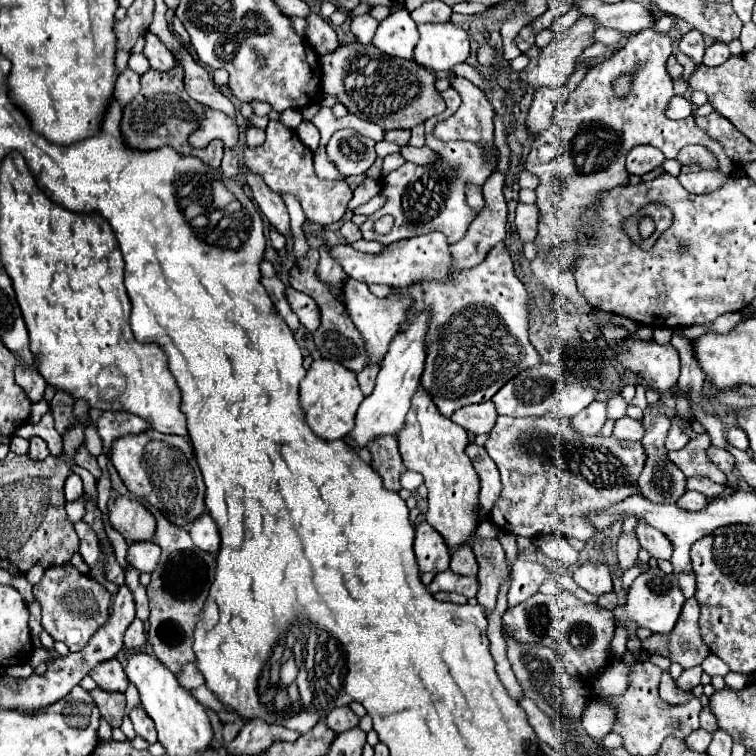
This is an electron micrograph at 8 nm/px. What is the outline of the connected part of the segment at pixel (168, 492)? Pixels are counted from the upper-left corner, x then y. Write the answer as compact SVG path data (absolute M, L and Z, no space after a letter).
M146 430L136 436L124 436L116 440L112 448L112 464L118 468L118 474L124 480L126 488L152 506L158 502L160 512L172 524L184 528L206 512L206 488L202 482L202 472L196 464L194 450L184 436L160 434L156 430Z

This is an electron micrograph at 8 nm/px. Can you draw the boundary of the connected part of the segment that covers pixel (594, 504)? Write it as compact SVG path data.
M548 412L534 418L512 418L498 416L488 440L486 450L496 462L502 476L502 492L490 512L490 522L498 528L516 536L538 536L538 534L564 534L578 540L588 540L594 528L588 524L588 512L598 512L614 506L616 502L638 492L638 476L644 468L646 452L642 442L622 442L614 436L576 436L570 428L568 416Z

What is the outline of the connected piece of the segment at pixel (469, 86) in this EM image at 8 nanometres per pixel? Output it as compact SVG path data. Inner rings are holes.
M450 76L452 78L452 86L460 92L462 104L458 108L458 112L454 116L450 116L448 120L440 122L434 130L434 134L442 141L450 141L451 138L458 138L458 140L472 140L474 144L480 144L480 148L492 148L496 150L494 144L494 110L490 106L490 102L486 100L484 92L480 88L476 88L470 80L460 78L460 76Z

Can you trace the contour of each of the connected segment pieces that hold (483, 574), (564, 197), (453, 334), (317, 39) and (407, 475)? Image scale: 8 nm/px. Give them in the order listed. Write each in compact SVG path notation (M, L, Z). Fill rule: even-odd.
M472 534L468 538L468 544L472 546L474 556L478 560L478 566L480 566L480 570L478 570L480 590L478 590L476 600L480 606L484 606L486 616L490 616L494 606L496 606L498 588L508 574L506 560L504 560L506 554L496 538L482 538L480 540L476 534Z
M654 26L638 32L638 34L632 34L628 36L628 42L624 48L620 48L618 52L614 52L608 60L600 62L600 64L594 64L586 78L582 80L582 84L570 92L568 100L556 110L554 114L554 122L548 130L544 130L532 144L532 150L528 154L528 160L526 160L526 170L536 174L540 184L536 186L536 206L540 210L540 218L538 218L538 236L534 240L534 246L536 246L536 254L538 256L544 256L548 260L548 264L556 266L558 270L568 270L568 272L574 272L574 266L576 266L576 260L580 258L580 248L576 244L576 236L580 236L580 218L584 218L590 210L592 204L596 204L600 200L600 192L604 190L612 190L616 186L626 186L628 184L628 172L626 172L626 154L634 148L634 146L640 146L640 144L650 144L650 146L656 146L658 150L664 152L666 158L676 158L678 152L684 148L684 146L690 146L690 144L702 144L706 146L714 156L716 156L716 168L692 168L692 170L686 170L688 174L686 176L680 176L684 188L688 192L696 192L696 194L708 194L708 192L714 192L716 188L724 186L724 180L734 172L734 162L724 154L722 146L712 140L710 136L706 136L694 120L668 120L664 116L664 110L670 102L670 98L674 96L674 90L672 90L672 78L666 70L666 60L668 56L672 54L672 40L668 34L660 34L654 30ZM626 72L634 72L634 88L630 90L630 94L626 98L616 98L614 96L614 90L612 90L612 80L620 78L622 74ZM566 166L582 166L582 174L584 176L578 176L578 174L564 174L564 182L568 186L568 190L564 190L564 194L556 196L554 194L554 182L558 180L556 174L560 174L560 170L566 170Z
M498 242L486 254L484 262L480 262L474 268L458 272L454 280L448 280L448 284L440 282L416 284L410 286L406 294L414 298L414 306L410 308L408 318L412 318L412 314L418 310L424 308L432 310L430 332L426 336L428 356L422 374L422 386L436 400L436 406L442 416L452 416L462 406L490 400L512 376L540 364L540 356L528 340L528 304L526 304L528 292L514 272L514 262L506 252L504 242Z
M308 14L306 22L308 22L308 26L306 26L304 34L318 56L324 56L340 46L336 32L324 18L320 18L318 14Z
M404 472L402 478L400 478L400 482L402 482L402 488L414 492L422 484L422 476L418 472Z

